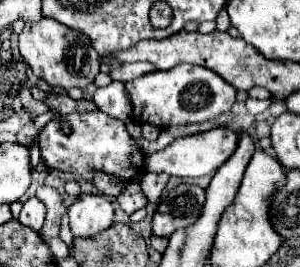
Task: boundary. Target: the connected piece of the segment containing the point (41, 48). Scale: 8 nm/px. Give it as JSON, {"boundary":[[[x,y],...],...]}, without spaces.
{"boundary":[[[43,18],[37,24],[25,24],[23,32],[19,34],[19,52],[37,78],[45,80],[51,86],[61,86],[65,90],[85,88],[99,74],[99,56],[95,54],[91,42],[83,38],[83,34],[61,26],[55,20]]]}

